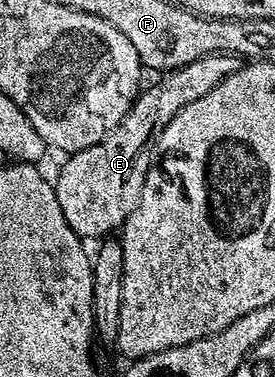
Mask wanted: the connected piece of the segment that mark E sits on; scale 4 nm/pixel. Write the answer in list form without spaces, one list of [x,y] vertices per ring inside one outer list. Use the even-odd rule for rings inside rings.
[[[222,53],[201,56],[196,62],[188,62],[188,66],[180,66],[158,84],[145,87],[135,97],[128,114],[104,140],[96,146],[73,152],[65,159],[67,161],[54,178],[54,193],[66,225],[76,237],[98,240],[111,235],[112,230],[121,229],[139,200],[151,154],[164,127],[184,110],[184,106],[192,106],[196,98],[204,98],[208,90],[216,90],[216,86],[236,74],[239,67],[239,57]]]

